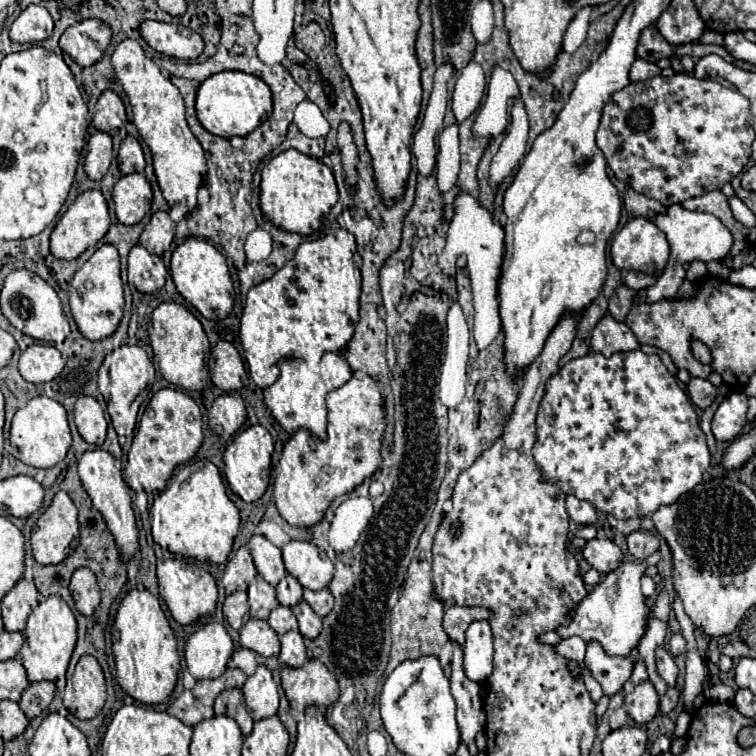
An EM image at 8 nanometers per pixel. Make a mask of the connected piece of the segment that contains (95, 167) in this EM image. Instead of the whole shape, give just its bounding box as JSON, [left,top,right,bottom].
[84,132,112,180]

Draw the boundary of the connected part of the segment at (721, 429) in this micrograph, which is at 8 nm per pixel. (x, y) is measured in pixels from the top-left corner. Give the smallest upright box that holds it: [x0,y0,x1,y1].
[712,392,748,442]

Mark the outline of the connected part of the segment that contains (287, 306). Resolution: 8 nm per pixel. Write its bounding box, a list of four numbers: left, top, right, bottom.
[240,230,362,388]

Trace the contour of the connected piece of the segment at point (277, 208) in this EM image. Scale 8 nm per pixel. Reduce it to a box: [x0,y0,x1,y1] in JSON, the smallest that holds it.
[260,148,338,236]

